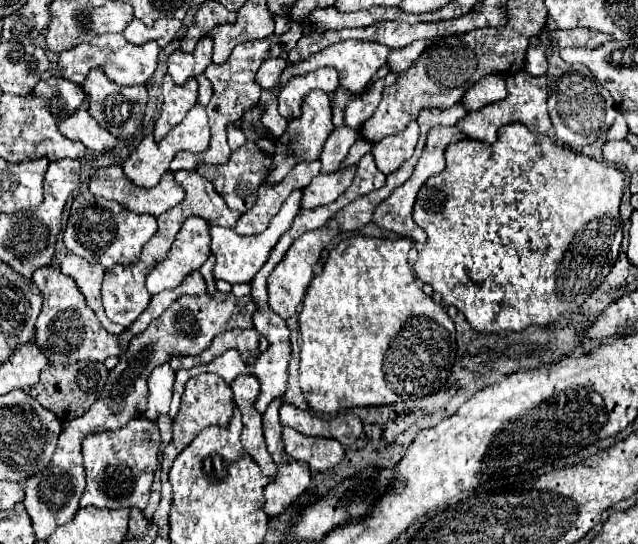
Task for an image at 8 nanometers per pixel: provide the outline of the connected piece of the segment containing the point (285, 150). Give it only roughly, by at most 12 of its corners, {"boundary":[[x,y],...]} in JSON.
{"boundary":[[312,92],[276,140],[270,182],[316,160],[334,128],[330,98]]}

